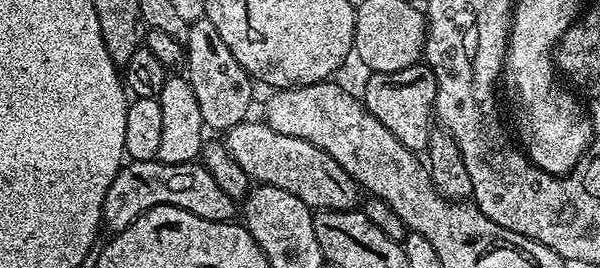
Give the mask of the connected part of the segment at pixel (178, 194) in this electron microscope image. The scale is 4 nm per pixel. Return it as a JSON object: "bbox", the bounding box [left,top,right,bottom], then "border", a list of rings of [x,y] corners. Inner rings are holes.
{"bbox":[101,159,235,233],"border":[[[158,159],[129,161],[117,172],[115,181],[111,181],[111,185],[107,189],[101,218],[104,226],[106,228],[110,227],[110,232],[116,233],[122,231],[127,225],[131,225],[131,221],[138,219],[144,211],[155,205],[175,205],[179,209],[187,209],[187,213],[195,213],[195,217],[203,217],[207,221],[227,223],[234,218],[233,207],[235,207],[235,201],[231,197],[227,197],[227,193],[223,193],[223,189],[219,189],[215,177],[211,177],[211,173],[207,173],[207,169],[201,166],[200,162],[167,165],[159,162]]]}

